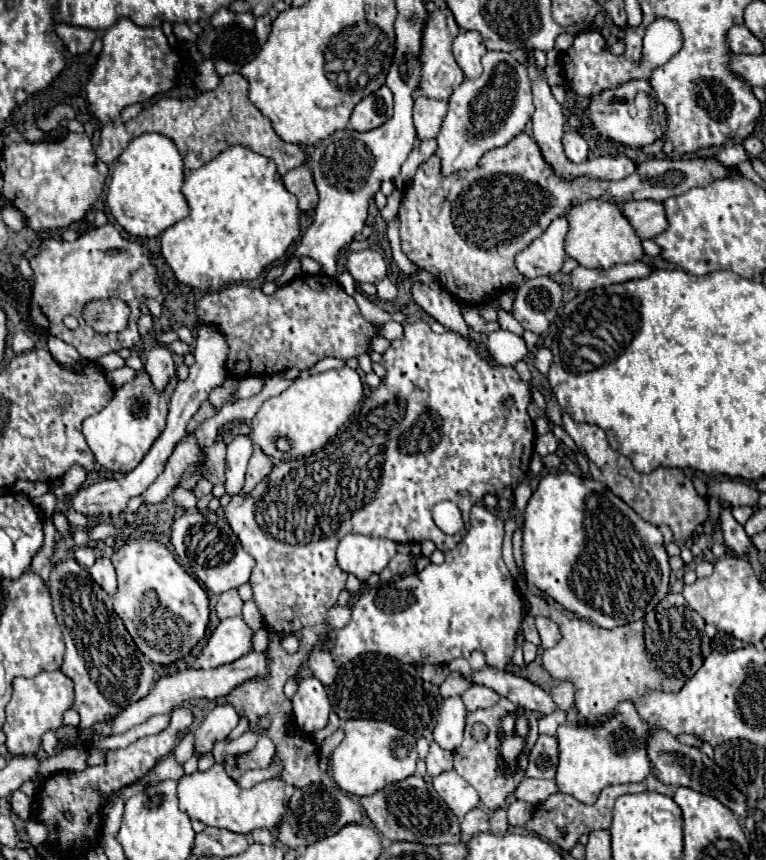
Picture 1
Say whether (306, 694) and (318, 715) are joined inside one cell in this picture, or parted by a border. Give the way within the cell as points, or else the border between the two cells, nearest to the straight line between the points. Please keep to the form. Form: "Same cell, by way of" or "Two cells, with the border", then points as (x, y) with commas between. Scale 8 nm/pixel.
Same cell, by way of (320, 703)

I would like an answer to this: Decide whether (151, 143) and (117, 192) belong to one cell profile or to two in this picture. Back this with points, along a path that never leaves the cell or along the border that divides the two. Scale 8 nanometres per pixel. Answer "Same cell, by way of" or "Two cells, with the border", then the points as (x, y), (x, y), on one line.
Same cell, by way of (158, 152), (149, 178), (128, 195)

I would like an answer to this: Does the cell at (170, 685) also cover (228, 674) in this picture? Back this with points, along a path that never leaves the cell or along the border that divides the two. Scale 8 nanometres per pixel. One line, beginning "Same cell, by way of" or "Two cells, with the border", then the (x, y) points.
Same cell, by way of (200, 679)

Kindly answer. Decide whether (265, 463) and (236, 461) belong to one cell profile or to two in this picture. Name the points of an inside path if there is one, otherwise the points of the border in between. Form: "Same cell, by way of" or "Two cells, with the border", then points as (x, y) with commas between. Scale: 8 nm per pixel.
Two cells, with the border (239, 495), (240, 490), (242, 490), (244, 485), (247, 465), (250, 461), (250, 458), (252, 457), (254, 446)

